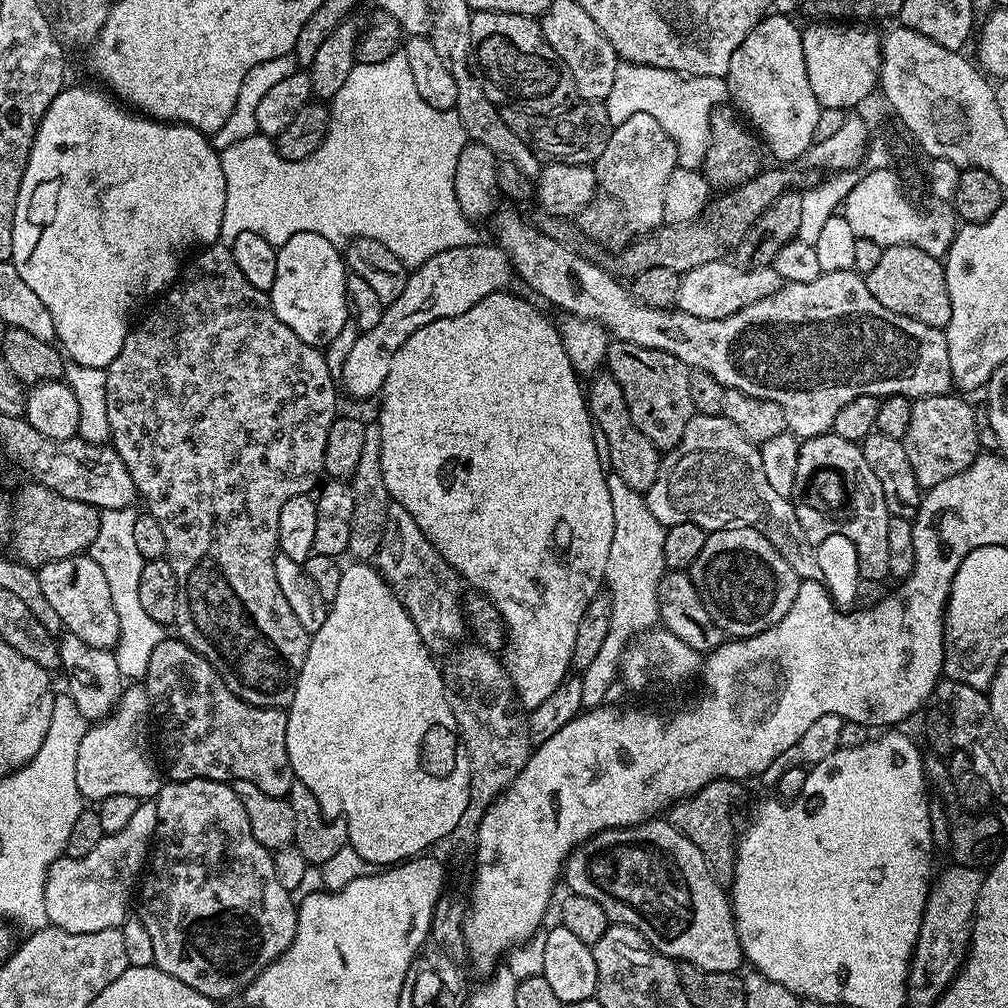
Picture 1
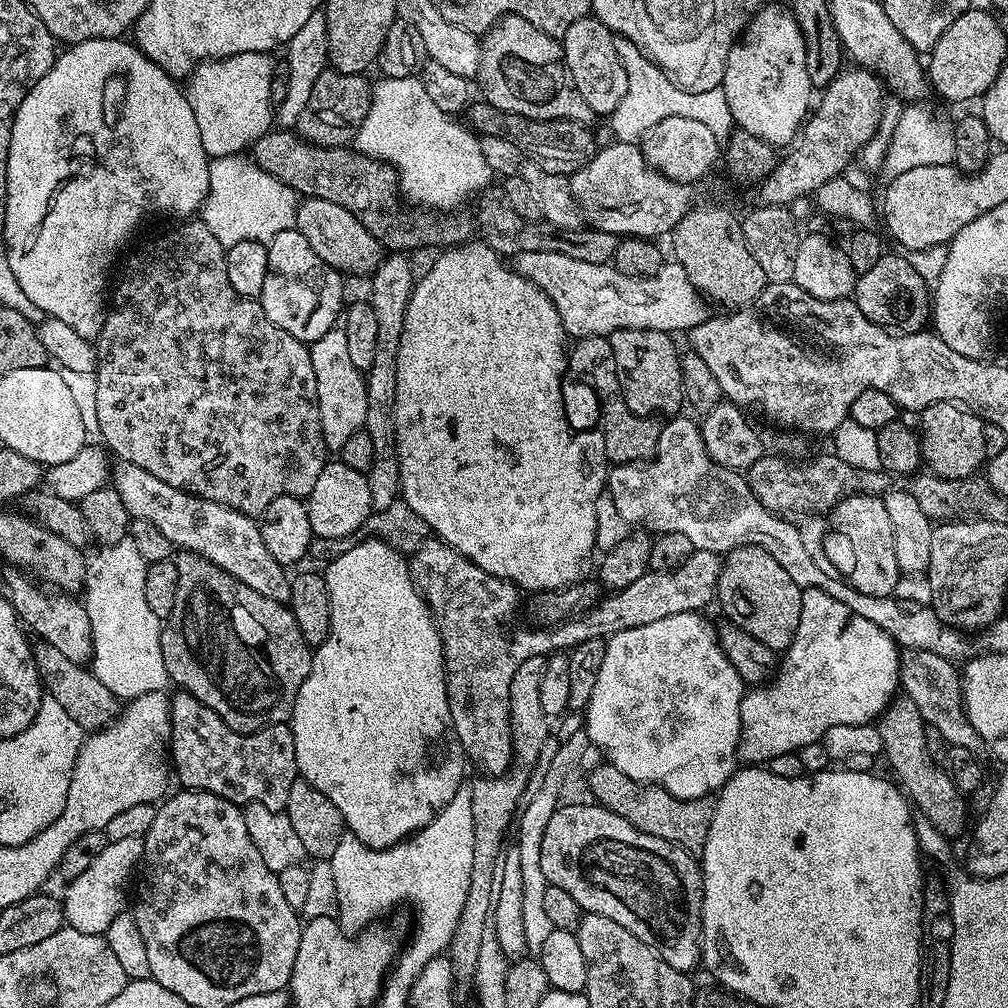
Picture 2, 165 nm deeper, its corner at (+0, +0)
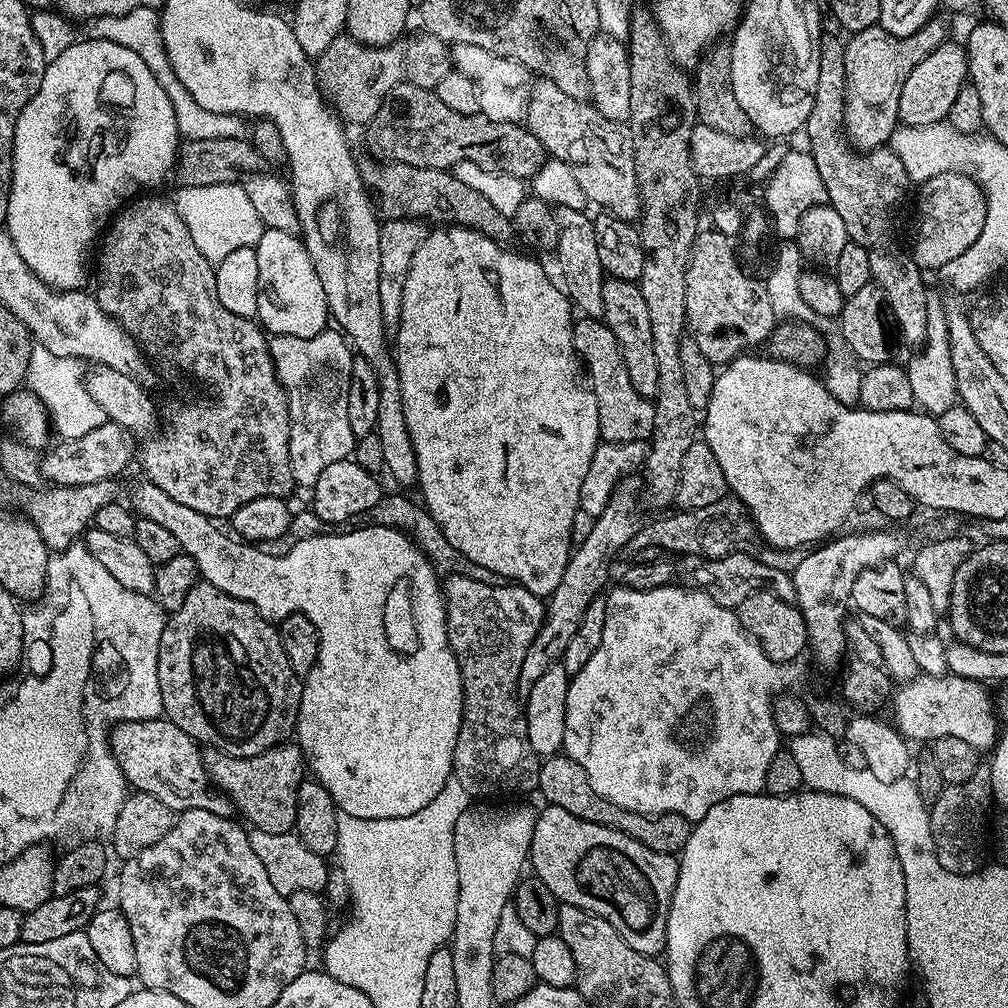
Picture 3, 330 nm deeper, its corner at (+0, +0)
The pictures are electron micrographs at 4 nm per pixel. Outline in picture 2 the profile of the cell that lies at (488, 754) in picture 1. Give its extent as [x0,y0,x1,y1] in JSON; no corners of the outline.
[446,656,550,985]

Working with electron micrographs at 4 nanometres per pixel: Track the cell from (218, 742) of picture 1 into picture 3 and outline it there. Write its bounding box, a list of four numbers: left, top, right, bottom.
[203,744,306,834]

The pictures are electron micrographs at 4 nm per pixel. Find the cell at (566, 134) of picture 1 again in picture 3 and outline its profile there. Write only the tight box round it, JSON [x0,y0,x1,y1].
[370,82,546,181]

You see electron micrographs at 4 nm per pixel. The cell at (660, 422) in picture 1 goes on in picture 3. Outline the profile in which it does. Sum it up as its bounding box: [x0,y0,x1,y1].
[602,279,658,398]

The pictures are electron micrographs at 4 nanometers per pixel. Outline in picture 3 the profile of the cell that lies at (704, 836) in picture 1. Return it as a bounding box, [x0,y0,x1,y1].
[538,754,693,854]

